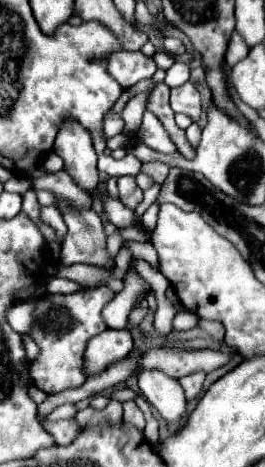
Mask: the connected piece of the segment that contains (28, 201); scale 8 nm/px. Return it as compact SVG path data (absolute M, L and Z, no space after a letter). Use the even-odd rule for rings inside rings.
M29 189L25 195L23 195L23 211L27 213L27 217L33 221L33 223L39 223L39 203L37 203L37 195L33 189Z

